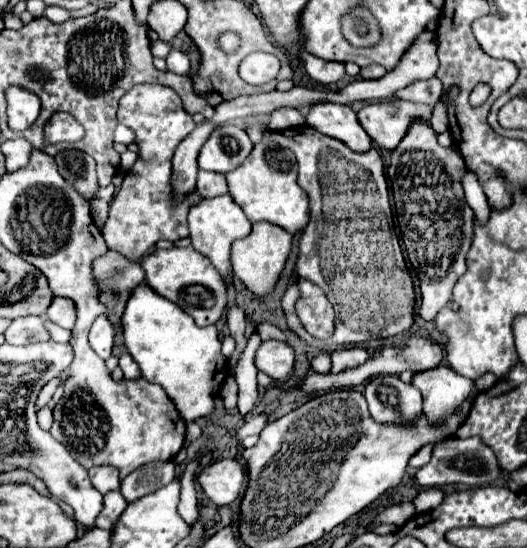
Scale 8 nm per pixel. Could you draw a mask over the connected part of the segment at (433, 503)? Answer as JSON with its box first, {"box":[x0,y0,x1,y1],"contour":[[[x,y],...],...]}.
{"box":[413,488,443,512],"contour":[[[427,488],[427,490],[421,490],[415,496],[413,504],[415,504],[417,512],[427,512],[431,508],[437,508],[441,504],[441,500],[443,500],[443,490],[439,490],[439,488]]]}

